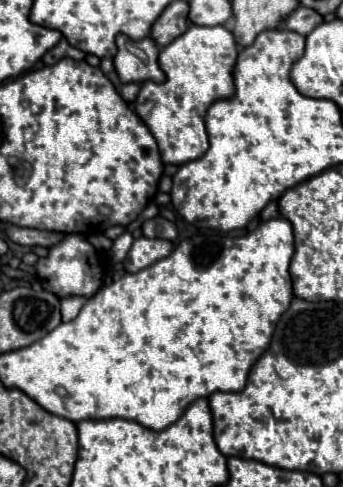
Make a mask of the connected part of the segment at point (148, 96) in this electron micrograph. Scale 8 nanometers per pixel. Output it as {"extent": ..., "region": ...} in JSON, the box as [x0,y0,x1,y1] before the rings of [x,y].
{"extent":[136,25,236,165],"region":[[[190,25],[184,35],[176,37],[160,51],[158,65],[166,73],[166,81],[142,83],[136,99],[136,113],[152,131],[164,163],[182,165],[206,153],[208,133],[204,129],[204,115],[214,101],[234,93],[232,65],[236,63],[236,55],[236,41],[222,25]]]}

